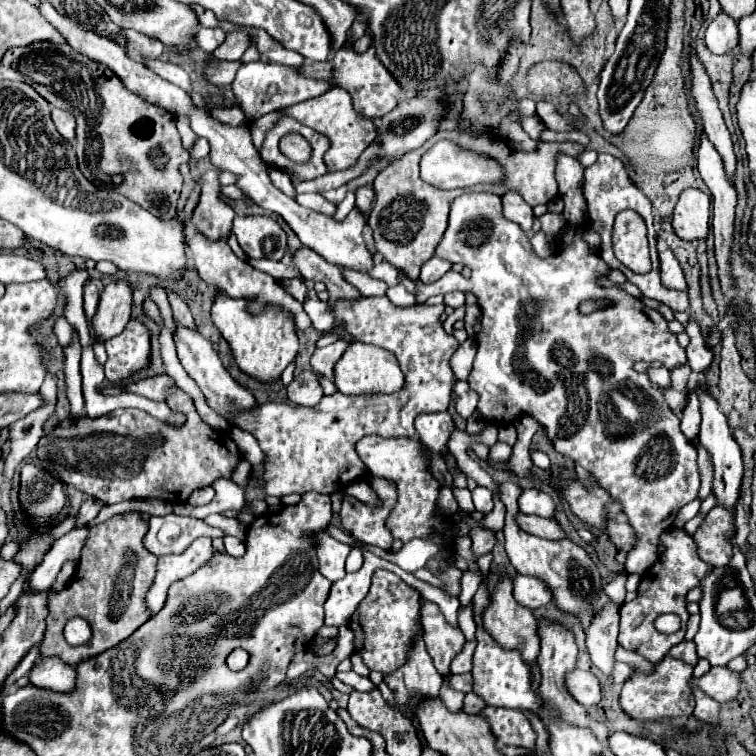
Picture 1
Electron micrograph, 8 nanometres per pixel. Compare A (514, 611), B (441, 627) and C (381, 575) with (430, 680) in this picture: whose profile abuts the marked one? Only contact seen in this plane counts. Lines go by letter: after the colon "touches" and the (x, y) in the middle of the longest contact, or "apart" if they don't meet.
A: apart
B: touches (431, 658)
C: touches (406, 657)

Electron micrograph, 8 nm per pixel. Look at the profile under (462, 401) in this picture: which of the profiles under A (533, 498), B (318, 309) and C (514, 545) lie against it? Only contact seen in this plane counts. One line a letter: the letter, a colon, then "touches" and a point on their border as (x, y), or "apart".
A: apart
B: touches (451, 387)
C: apart

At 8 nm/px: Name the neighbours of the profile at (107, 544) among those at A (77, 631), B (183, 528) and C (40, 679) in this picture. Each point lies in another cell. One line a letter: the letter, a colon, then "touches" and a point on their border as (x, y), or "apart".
A: touches (87, 622)
B: touches (144, 544)
C: touches (57, 658)

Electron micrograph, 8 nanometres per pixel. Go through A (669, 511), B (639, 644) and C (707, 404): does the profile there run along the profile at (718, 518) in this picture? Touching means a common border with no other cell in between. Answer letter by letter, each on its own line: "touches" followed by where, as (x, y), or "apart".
A: apart
B: touches (698, 554)
C: touches (725, 508)

